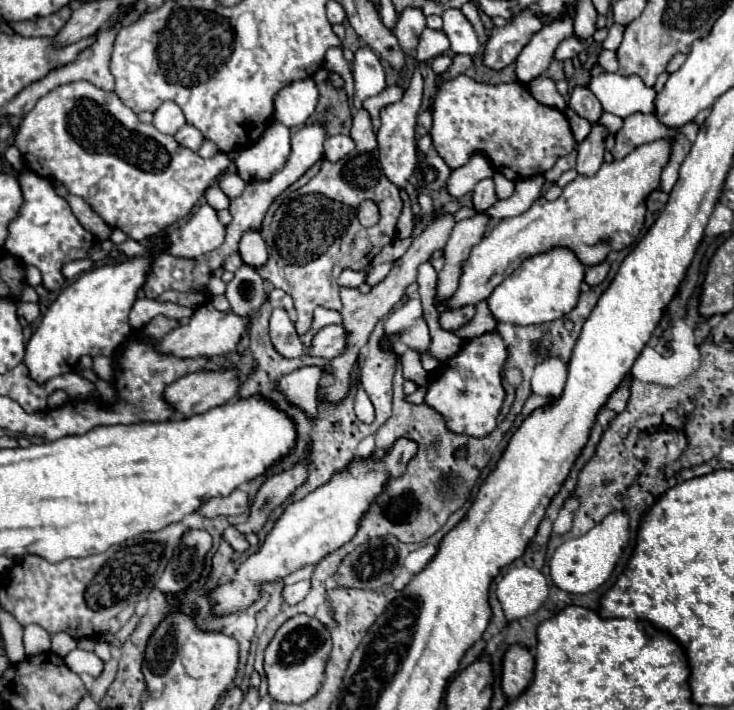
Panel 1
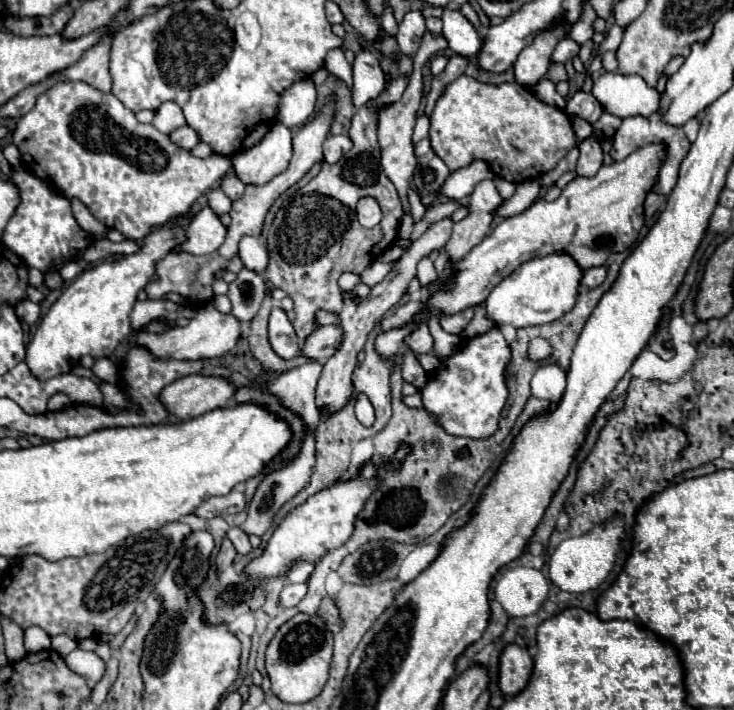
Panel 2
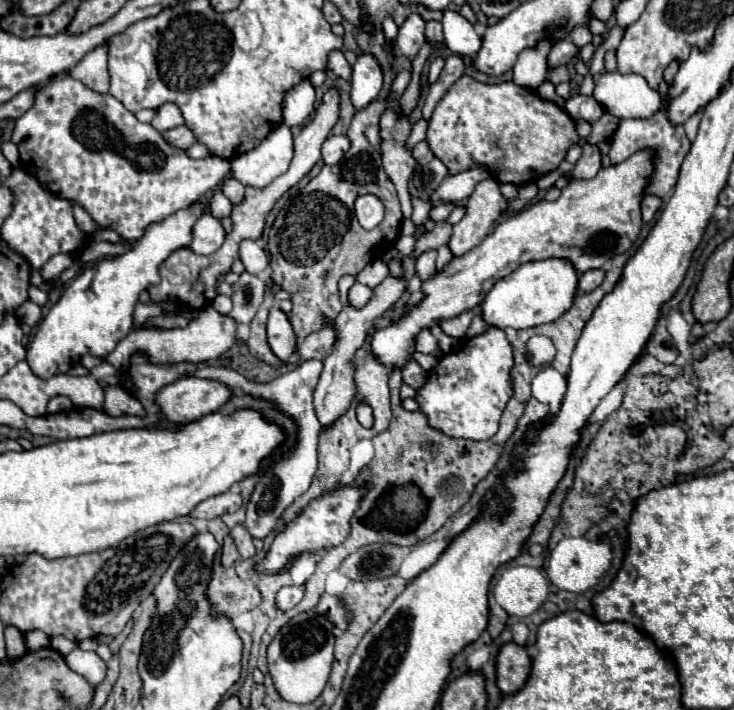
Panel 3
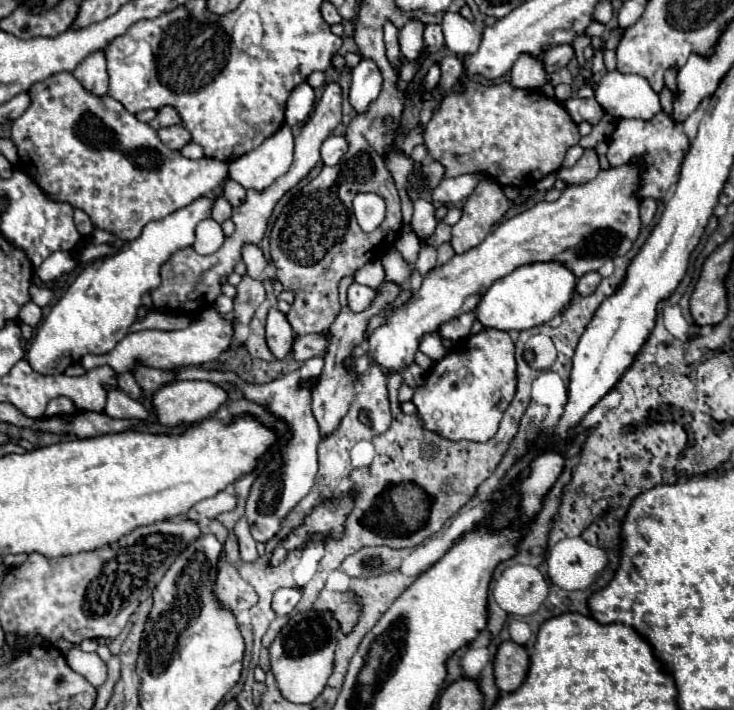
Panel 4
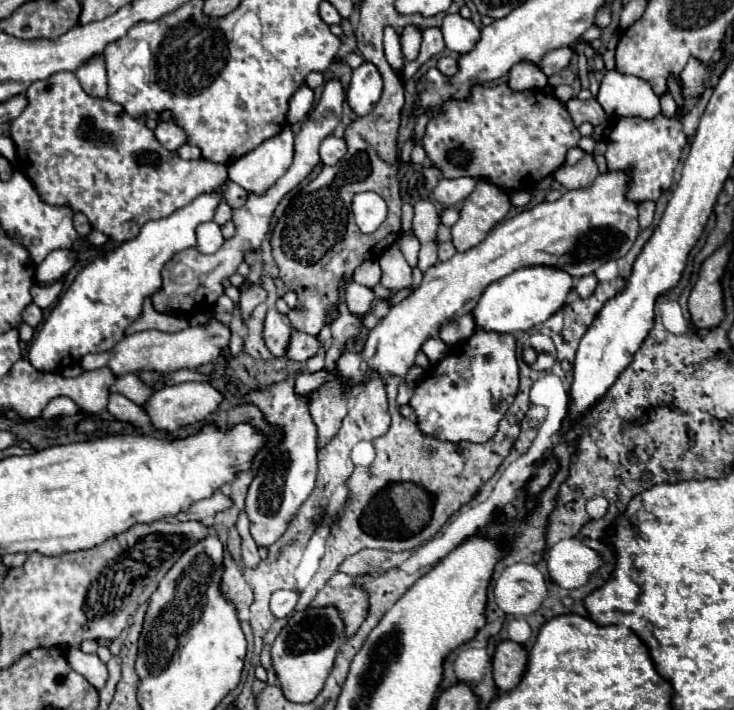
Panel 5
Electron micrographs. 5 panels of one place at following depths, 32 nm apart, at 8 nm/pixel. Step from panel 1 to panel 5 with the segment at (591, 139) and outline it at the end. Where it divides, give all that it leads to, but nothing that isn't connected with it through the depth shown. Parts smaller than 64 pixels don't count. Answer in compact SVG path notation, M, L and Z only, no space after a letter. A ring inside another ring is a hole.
M584 154L584 158L578 164L574 164L574 166L564 164L554 172L554 180L560 182L564 190L586 188L594 182L596 176L598 176L598 166L596 166L592 154Z

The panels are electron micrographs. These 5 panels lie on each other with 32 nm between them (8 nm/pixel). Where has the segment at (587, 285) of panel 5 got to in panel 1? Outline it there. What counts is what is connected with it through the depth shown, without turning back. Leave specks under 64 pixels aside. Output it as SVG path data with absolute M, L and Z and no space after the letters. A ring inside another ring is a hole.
M602 262L602 264L596 264L596 266L586 268L584 282L586 282L588 286L596 286L596 284L600 284L600 282L606 278L608 268L610 268L610 264L608 264L608 262Z

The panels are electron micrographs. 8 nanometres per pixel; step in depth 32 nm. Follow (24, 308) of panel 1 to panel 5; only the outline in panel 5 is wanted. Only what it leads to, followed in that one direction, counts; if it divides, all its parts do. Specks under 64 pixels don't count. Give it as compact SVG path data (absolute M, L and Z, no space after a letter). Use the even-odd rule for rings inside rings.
M30 304L30 306L24 310L22 318L24 318L26 324L30 324L32 328L36 328L36 326L40 324L40 320L42 320L42 310L40 310L36 304Z

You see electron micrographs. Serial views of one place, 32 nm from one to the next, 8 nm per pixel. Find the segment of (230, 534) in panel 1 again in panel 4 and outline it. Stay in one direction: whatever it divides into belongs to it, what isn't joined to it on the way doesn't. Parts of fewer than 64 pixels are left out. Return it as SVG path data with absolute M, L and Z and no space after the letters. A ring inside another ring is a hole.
M240 518L234 526L234 532L238 536L238 542L240 542L240 556L244 562L256 562L258 560L258 552L256 552L256 540L252 538L250 534L250 528L248 528L248 522L246 518Z

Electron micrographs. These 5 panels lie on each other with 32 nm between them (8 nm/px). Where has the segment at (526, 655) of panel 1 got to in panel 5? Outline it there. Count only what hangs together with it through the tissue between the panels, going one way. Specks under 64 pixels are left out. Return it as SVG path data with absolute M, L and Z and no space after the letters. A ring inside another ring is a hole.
M504 640L496 646L494 660L492 660L494 682L502 692L514 690L518 686L526 670L526 660L528 656L524 648L512 640Z

